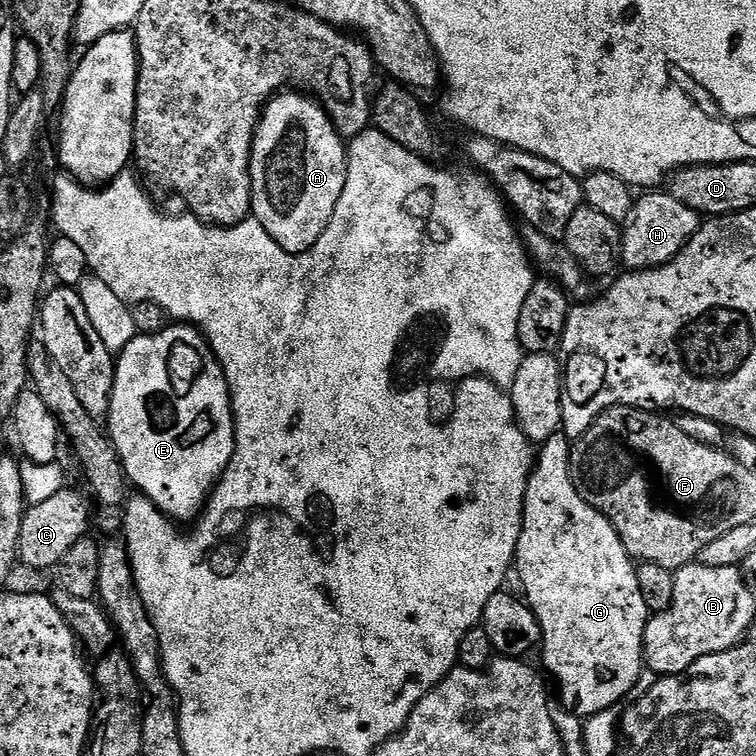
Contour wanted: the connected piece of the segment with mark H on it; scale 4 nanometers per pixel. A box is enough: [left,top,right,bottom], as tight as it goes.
[620,190,702,270]

